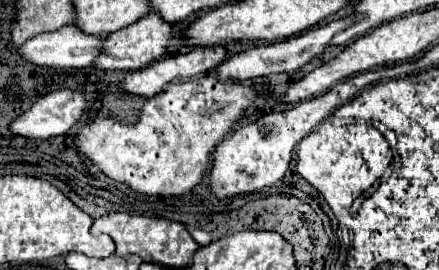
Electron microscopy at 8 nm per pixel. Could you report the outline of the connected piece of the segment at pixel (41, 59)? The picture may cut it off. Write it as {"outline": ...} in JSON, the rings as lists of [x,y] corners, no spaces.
{"outline":[[[63,27],[51,33],[39,33],[17,47],[17,53],[39,67],[47,69],[81,69],[89,67],[99,53],[101,37],[81,33],[77,27]]]}

